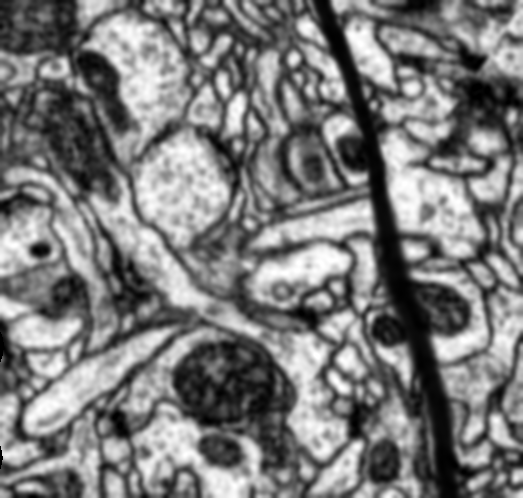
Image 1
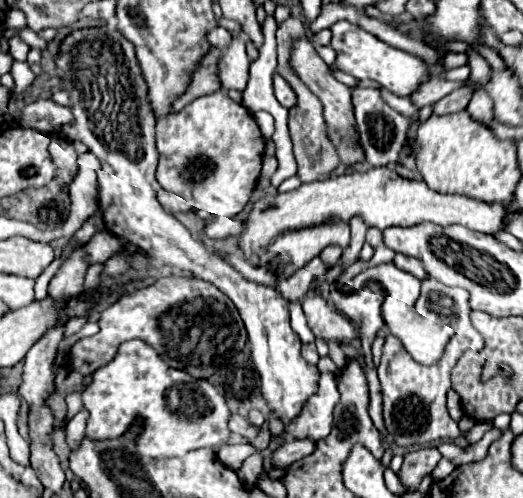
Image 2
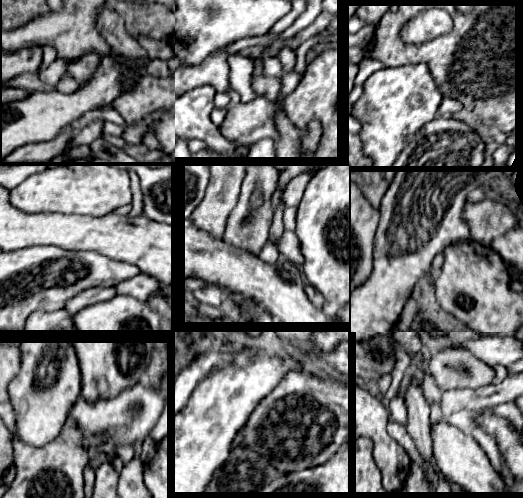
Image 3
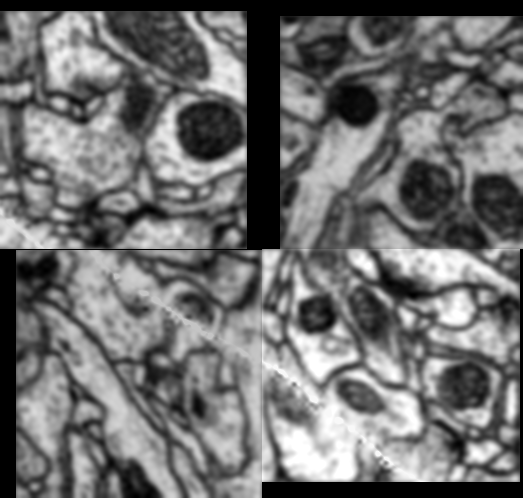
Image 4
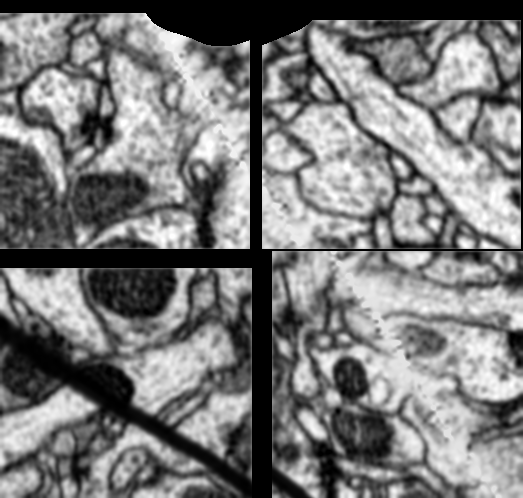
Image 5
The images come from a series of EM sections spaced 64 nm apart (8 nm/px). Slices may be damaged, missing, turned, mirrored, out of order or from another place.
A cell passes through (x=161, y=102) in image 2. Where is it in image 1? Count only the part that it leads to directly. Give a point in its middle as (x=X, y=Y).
(x=129, y=65)

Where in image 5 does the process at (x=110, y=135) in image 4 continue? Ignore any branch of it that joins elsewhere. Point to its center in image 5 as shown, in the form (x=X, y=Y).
(x=141, y=166)

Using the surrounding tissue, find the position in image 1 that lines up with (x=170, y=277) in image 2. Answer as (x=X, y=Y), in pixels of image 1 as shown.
(x=182, y=330)

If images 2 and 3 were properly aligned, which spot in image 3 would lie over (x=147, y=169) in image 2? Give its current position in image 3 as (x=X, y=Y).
(x=381, y=261)

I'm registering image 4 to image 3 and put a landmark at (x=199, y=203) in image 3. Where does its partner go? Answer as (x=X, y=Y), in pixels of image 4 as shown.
(x=207, y=292)

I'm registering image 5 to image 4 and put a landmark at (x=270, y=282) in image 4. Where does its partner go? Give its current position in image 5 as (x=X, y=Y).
(x=316, y=323)

